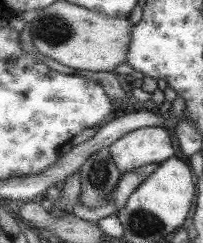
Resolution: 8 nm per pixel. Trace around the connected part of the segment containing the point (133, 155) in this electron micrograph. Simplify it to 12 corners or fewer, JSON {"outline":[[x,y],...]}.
{"outline":[[137,128],[109,152],[122,175],[167,161],[174,148],[166,129]]}

